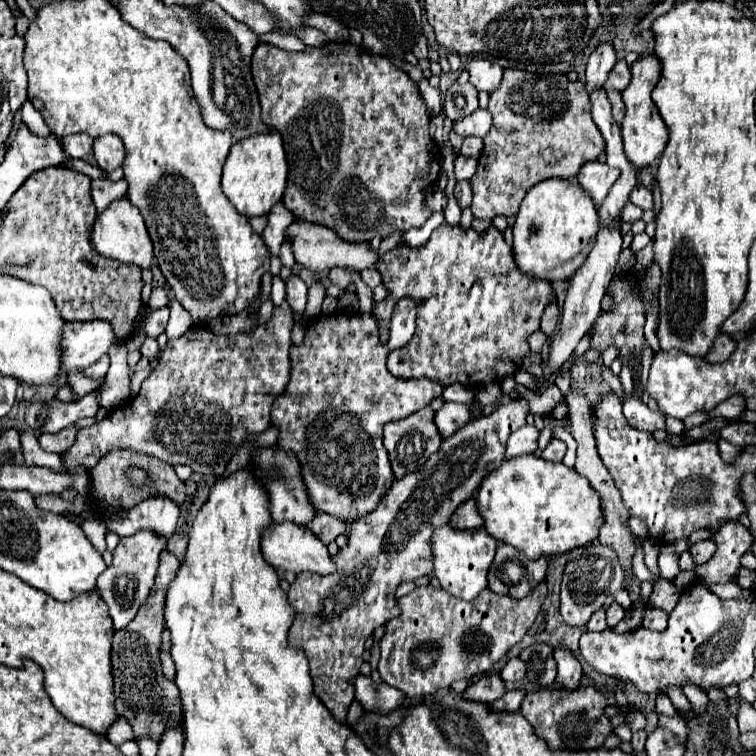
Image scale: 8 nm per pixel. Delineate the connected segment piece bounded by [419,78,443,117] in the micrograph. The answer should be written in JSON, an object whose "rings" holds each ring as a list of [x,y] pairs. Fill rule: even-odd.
{"rings":[[[428,79],[419,84],[420,93],[427,105],[428,112],[432,117],[439,115],[442,110],[443,96],[439,88],[432,87]]]}

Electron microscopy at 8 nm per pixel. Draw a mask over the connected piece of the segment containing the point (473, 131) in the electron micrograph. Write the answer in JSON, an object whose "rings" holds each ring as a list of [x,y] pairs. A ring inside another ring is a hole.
{"rings":[[[477,108],[477,112],[465,116],[465,118],[459,118],[453,122],[453,132],[459,134],[461,138],[467,138],[467,136],[479,136],[483,138],[485,132],[489,132],[489,126],[491,126],[491,116],[487,110],[481,110]]]}

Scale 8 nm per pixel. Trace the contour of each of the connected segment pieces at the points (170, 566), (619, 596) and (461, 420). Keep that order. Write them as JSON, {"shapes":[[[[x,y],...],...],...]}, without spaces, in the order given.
{"shapes":[[[[167,550],[161,552],[161,564],[155,578],[155,586],[141,606],[137,616],[121,630],[113,634],[113,650],[111,650],[111,674],[113,674],[113,690],[115,690],[115,710],[117,718],[123,718],[131,724],[135,738],[151,738],[159,744],[165,730],[183,726],[183,710],[179,700],[179,690],[173,680],[165,678],[161,670],[161,634],[165,630],[165,594],[173,576],[179,572],[179,560]]],[[[593,544],[589,556],[573,560],[565,566],[563,584],[561,584],[561,616],[569,626],[585,626],[591,614],[599,606],[603,606],[609,596],[621,602],[625,610],[631,606],[629,592],[623,588],[623,568],[617,560],[617,554],[609,546]]],[[[445,402],[437,412],[435,412],[435,426],[441,434],[443,440],[453,436],[465,422],[469,422],[469,408],[467,404],[457,404],[457,402]]]]}

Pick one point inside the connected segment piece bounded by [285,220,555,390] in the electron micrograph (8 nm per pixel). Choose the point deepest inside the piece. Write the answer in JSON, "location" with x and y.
{"location":[475,309]}

